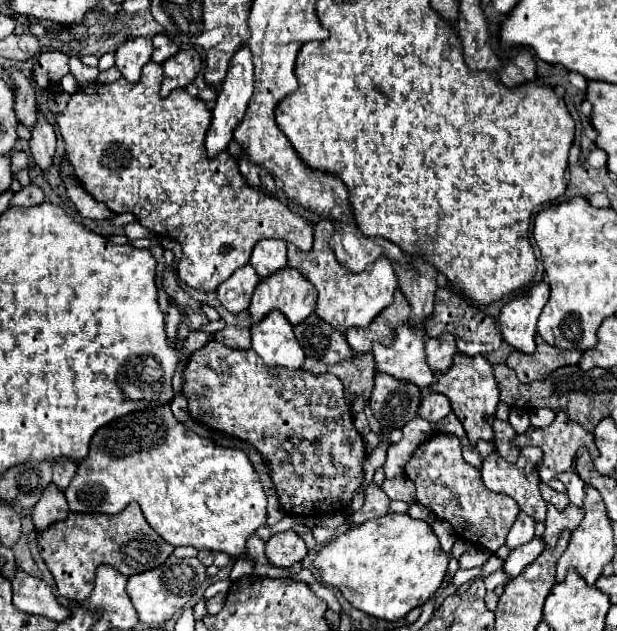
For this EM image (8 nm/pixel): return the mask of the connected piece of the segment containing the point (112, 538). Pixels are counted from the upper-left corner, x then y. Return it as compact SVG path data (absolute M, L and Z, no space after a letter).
M135 501L117 515L69 513L67 519L55 521L45 531L37 533L37 549L53 573L59 593L77 603L83 603L89 597L93 589L91 579L95 579L97 565L113 565L117 571L129 577L159 567L173 553L173 547L145 521Z

